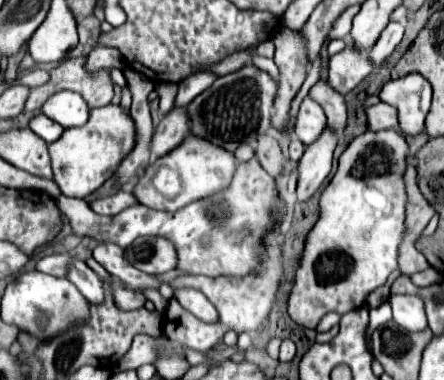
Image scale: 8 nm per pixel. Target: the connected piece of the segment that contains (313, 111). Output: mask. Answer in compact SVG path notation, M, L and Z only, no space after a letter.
M304 98L300 104L300 112L296 116L296 136L308 146L320 138L326 130L326 114L318 102L312 98Z

